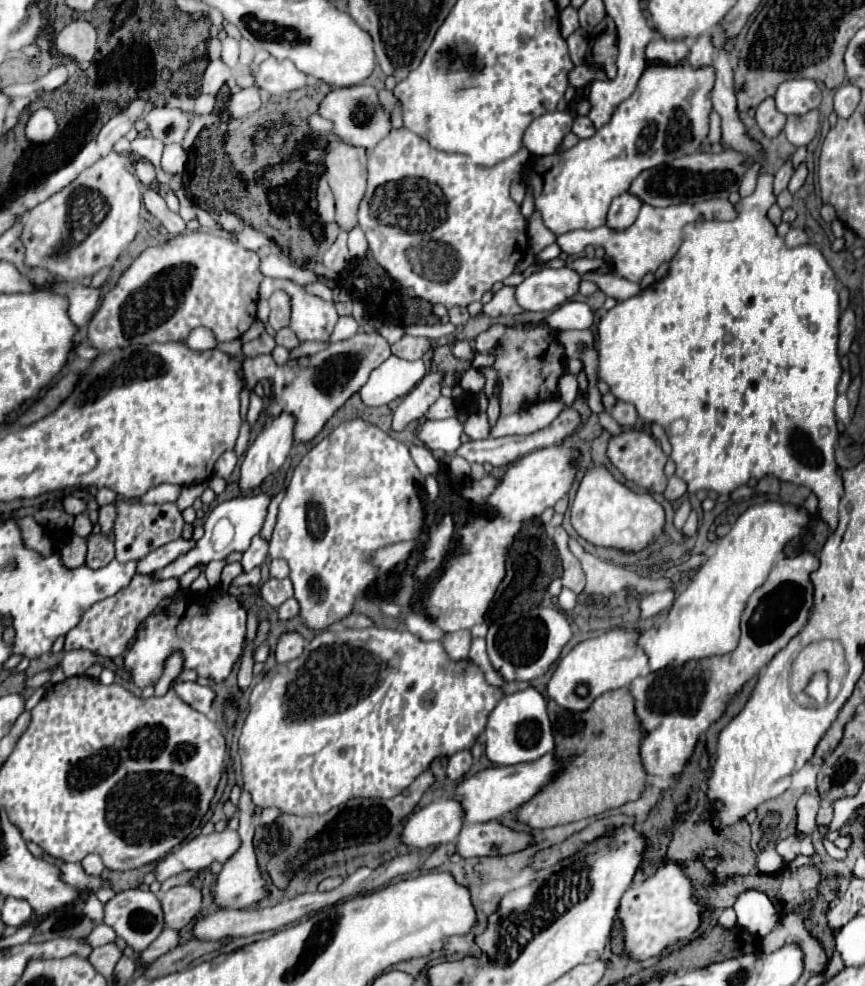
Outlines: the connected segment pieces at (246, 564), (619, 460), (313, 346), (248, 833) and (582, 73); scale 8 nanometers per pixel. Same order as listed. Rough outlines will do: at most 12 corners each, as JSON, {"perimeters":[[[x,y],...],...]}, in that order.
{"perimeters":[[[252,539],[240,561],[244,573],[262,565],[268,557],[268,541]],[[642,429],[608,441],[608,459],[636,485],[662,493],[668,457]],[[300,343],[290,351],[290,359],[316,355],[326,343]],[[242,793],[238,851],[216,873],[220,909],[268,897],[254,853],[254,803]],[[578,65],[568,73],[576,89],[590,83],[590,69]]]}

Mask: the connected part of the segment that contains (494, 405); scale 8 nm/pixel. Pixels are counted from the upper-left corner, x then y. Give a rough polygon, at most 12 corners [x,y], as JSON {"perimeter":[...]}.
{"perimeter":[[496,381],[496,387],[490,397],[488,405],[488,417],[490,425],[496,423],[500,415],[500,383]]}

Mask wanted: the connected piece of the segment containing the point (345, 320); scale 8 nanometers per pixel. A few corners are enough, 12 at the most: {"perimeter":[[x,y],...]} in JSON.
{"perimeter":[[352,315],[340,317],[330,341],[356,335],[358,323]]}

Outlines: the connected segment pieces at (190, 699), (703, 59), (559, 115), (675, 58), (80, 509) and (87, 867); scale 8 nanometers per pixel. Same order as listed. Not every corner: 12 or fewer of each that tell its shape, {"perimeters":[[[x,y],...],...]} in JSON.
{"perimeters":[[[174,681],[172,689],[200,713],[210,711],[214,691],[196,681]],[[708,33],[690,43],[690,65],[708,65],[714,45]],[[570,111],[544,113],[528,125],[522,145],[553,154],[570,133]],[[652,39],[646,47],[650,63],[676,65],[688,55],[682,41]],[[76,497],[64,499],[64,511],[70,515],[84,513],[86,503]],[[86,855],[82,867],[88,875],[100,877],[104,869],[98,855]]]}

